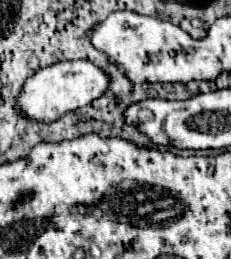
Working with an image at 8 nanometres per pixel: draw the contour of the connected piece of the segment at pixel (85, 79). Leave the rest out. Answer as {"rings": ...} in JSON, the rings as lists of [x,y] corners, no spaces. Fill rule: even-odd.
{"rings":[[[90,61],[54,63],[52,67],[36,71],[32,75],[32,79],[28,79],[28,83],[24,85],[24,91],[20,95],[20,109],[30,119],[48,123],[48,121],[62,117],[62,113],[66,113],[66,111],[74,111],[74,109],[84,107],[90,101],[102,97],[108,91],[108,85],[110,85],[110,75]]]}

